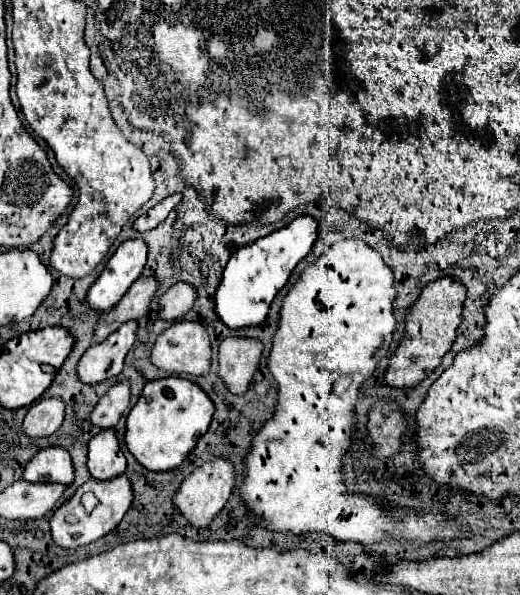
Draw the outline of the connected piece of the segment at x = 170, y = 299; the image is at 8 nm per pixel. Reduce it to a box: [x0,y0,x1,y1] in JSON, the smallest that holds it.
[159,283,195,321]

